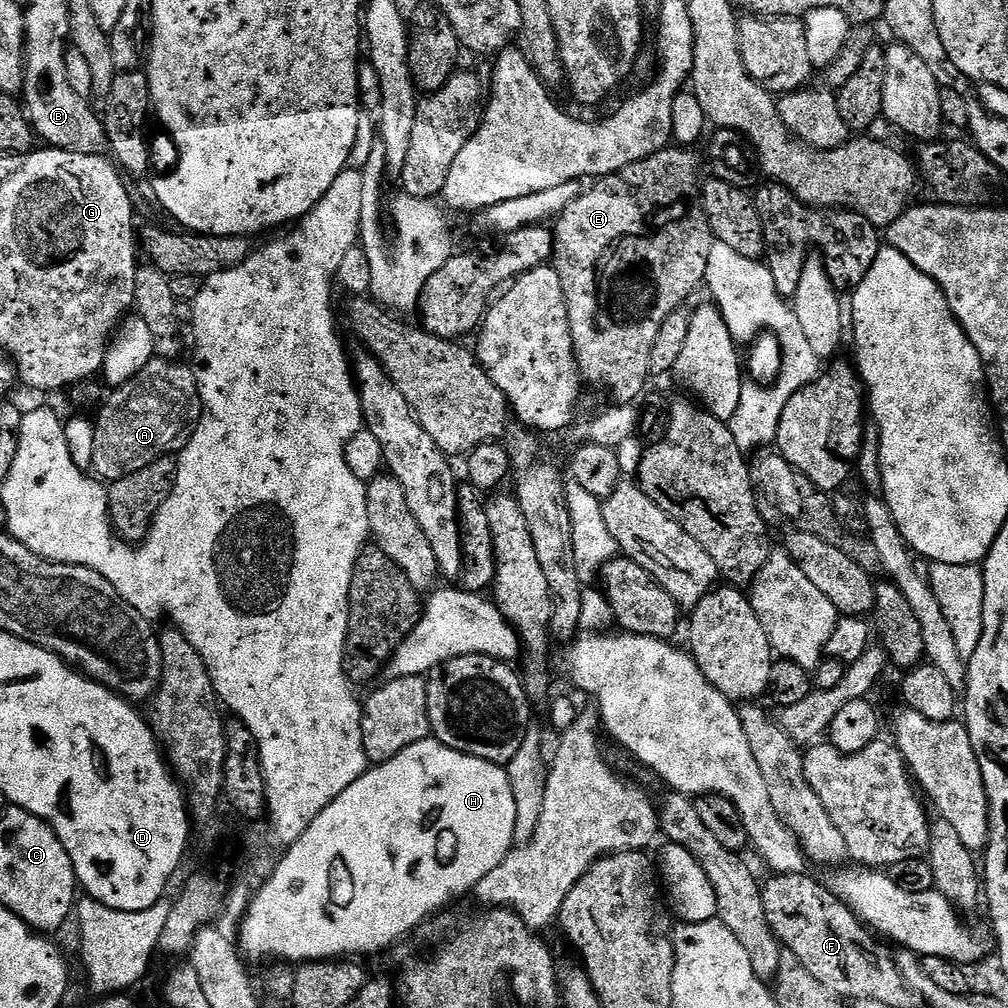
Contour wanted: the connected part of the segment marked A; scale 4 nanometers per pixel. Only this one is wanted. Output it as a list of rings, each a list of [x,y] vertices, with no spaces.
[[[153,358],[133,380],[127,380],[125,384],[109,391],[112,393],[109,394],[108,401],[106,396],[103,403],[99,405],[100,417],[95,417],[94,420],[94,456],[91,471],[101,481],[111,482],[126,478],[142,470],[142,466],[150,466],[150,462],[158,458],[179,454],[191,442],[202,409],[195,371],[189,365],[187,368],[180,363],[179,359]]]

